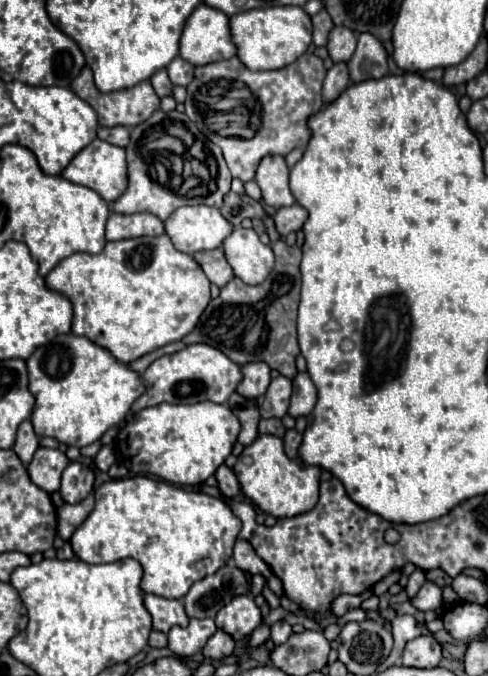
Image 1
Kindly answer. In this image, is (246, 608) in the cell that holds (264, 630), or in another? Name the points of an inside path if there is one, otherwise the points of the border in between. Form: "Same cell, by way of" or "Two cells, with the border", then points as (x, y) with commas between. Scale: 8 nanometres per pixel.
Two cells, with the border (245, 642), (247, 638), (250, 638), (250, 635), (252, 635), (254, 630), (262, 622)

